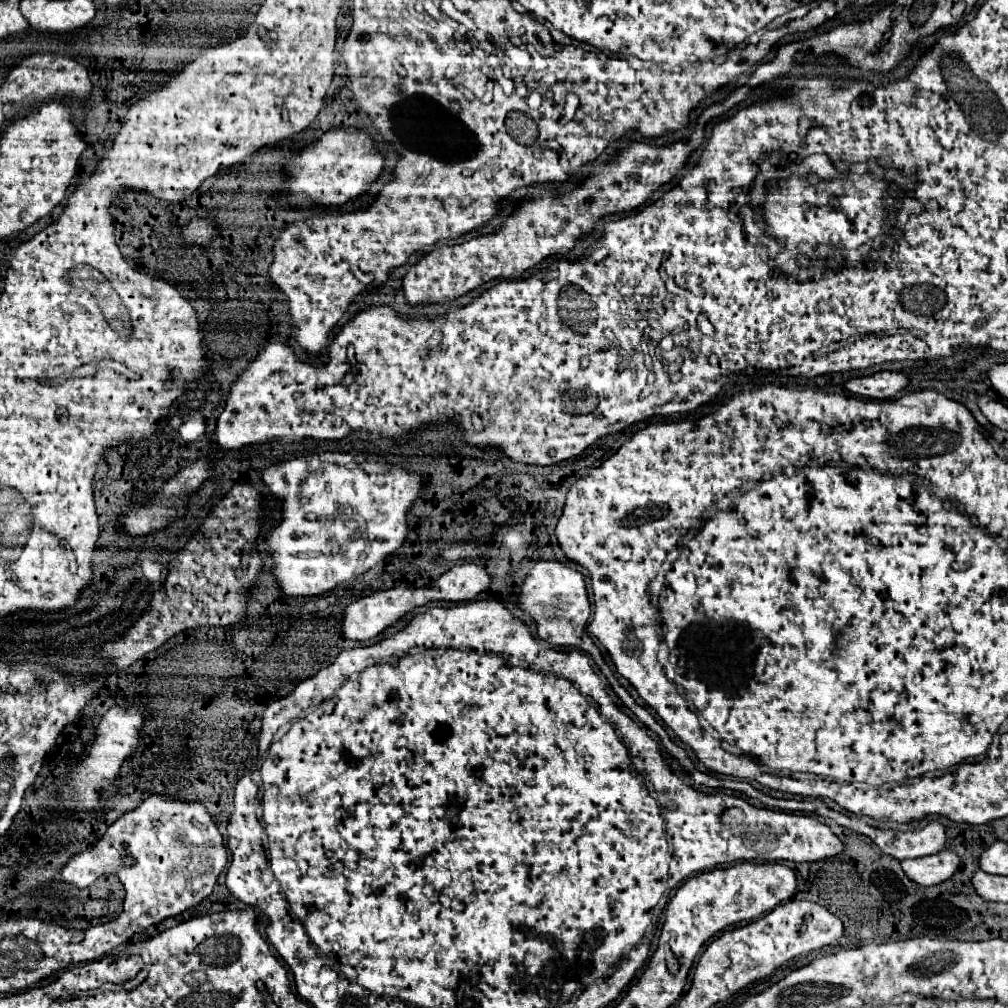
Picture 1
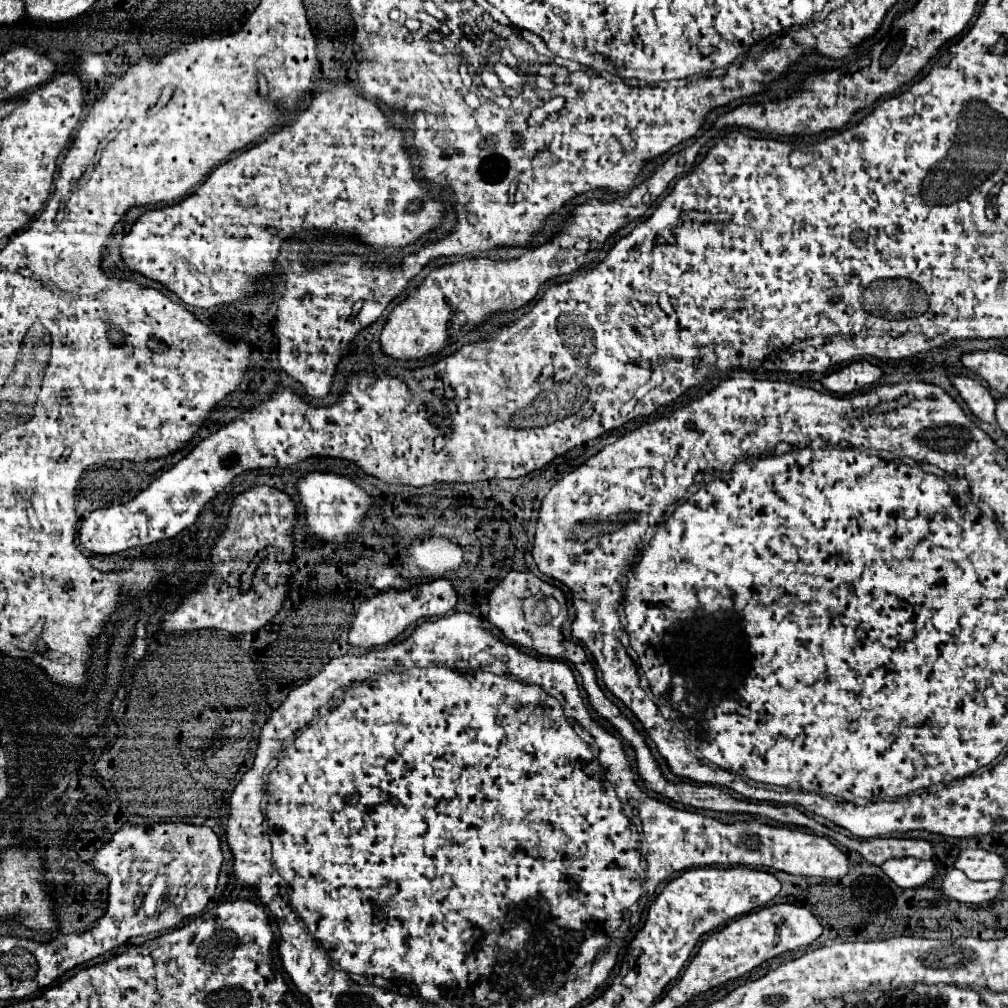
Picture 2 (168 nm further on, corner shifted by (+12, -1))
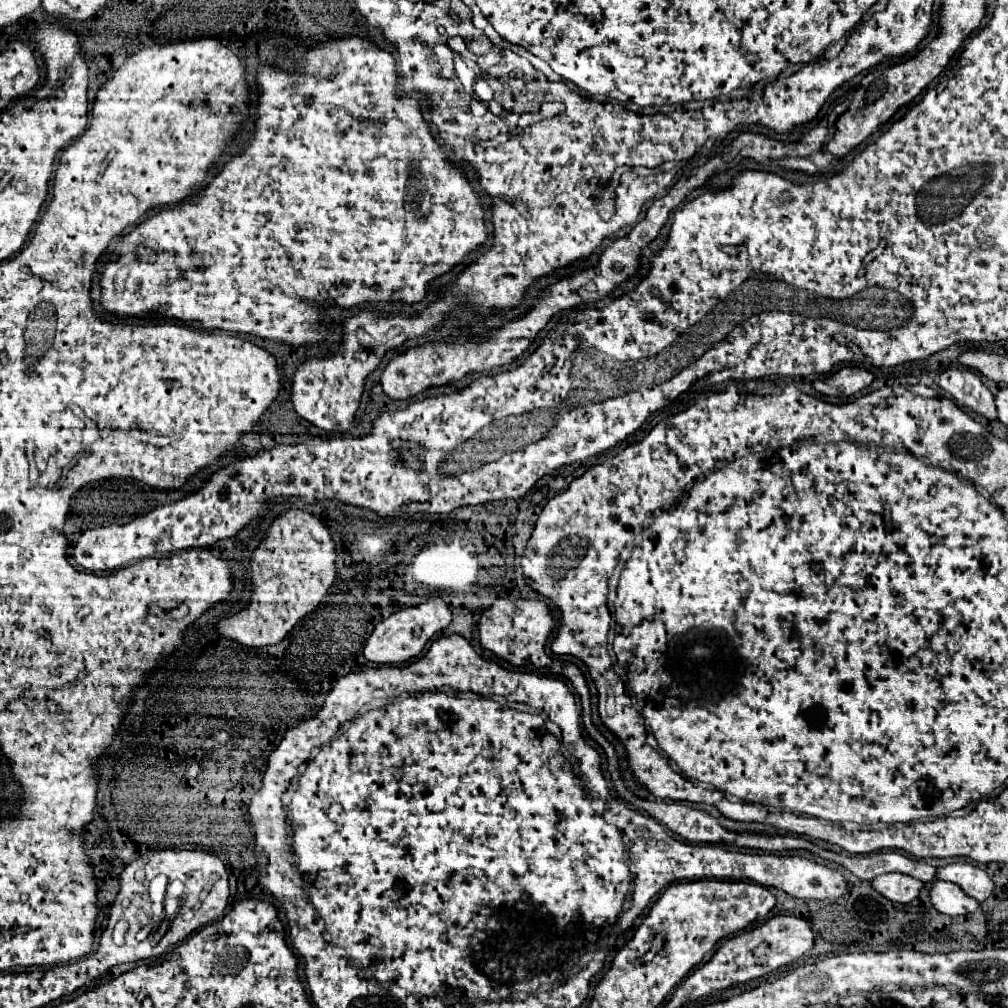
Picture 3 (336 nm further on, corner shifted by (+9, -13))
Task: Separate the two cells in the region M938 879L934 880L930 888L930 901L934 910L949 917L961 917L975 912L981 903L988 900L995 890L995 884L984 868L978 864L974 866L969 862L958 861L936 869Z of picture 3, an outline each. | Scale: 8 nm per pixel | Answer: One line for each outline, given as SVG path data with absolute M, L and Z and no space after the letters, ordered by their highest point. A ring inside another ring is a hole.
M958 861L956 864L936 869L936 876L938 879L960 886L963 893L980 903L988 900L995 890L993 880L980 864L974 866L969 862Z
M941 879L934 880L930 896L934 910L949 917L973 913L981 906L980 902L963 893L960 886Z

